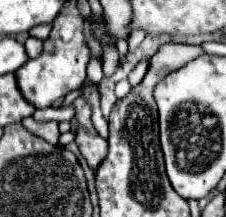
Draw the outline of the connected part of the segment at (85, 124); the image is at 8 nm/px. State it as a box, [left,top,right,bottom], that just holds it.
[74,98,108,172]

